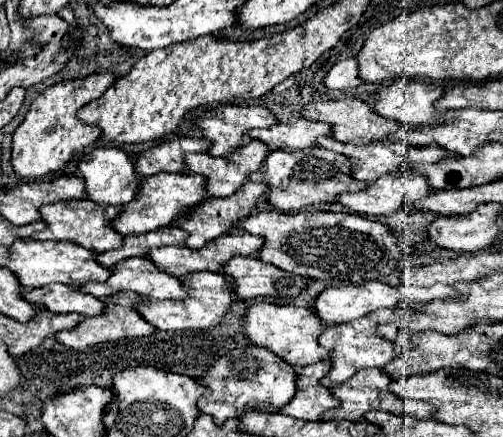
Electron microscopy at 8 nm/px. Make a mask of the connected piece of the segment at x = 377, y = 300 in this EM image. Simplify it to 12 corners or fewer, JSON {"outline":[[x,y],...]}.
{"outline":[[379,281],[325,289],[325,323],[355,321],[399,301],[459,297],[451,285],[391,287]]}

